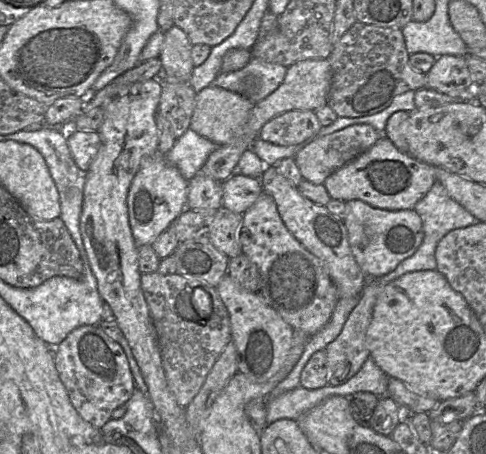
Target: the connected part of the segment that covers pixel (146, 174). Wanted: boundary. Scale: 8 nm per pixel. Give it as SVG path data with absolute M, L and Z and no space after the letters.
M158 151L145 157L127 195L129 223L136 247L151 245L187 208L188 181Z

